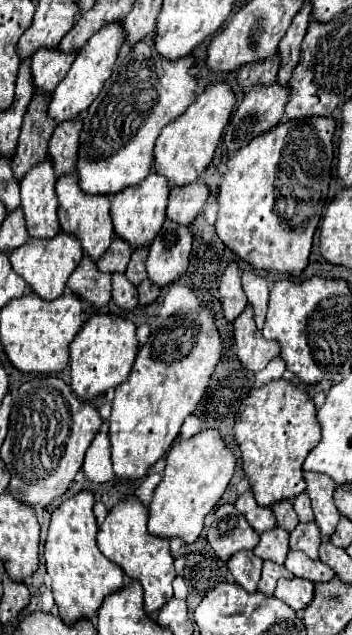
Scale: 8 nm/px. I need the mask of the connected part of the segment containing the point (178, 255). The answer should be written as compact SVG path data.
M167 219L163 223L163 229L149 245L147 257L149 279L159 287L165 287L173 283L179 275L183 275L189 265L191 243L193 233L189 231L189 227L181 227L179 223Z

